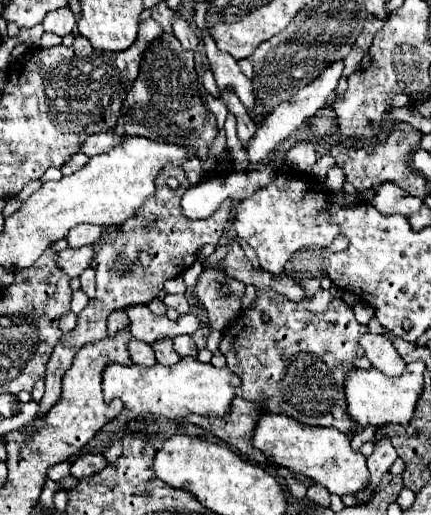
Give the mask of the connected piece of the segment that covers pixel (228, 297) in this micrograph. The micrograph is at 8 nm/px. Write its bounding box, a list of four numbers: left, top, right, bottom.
[195,267,245,331]

